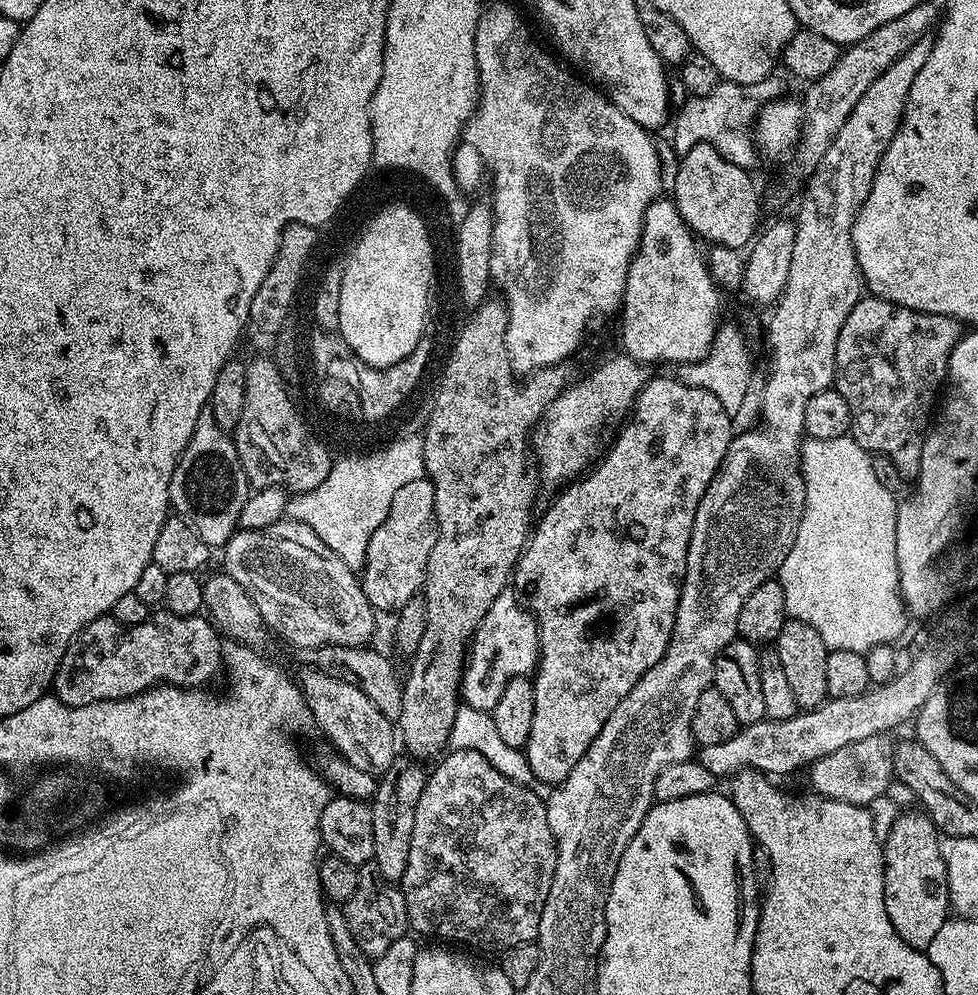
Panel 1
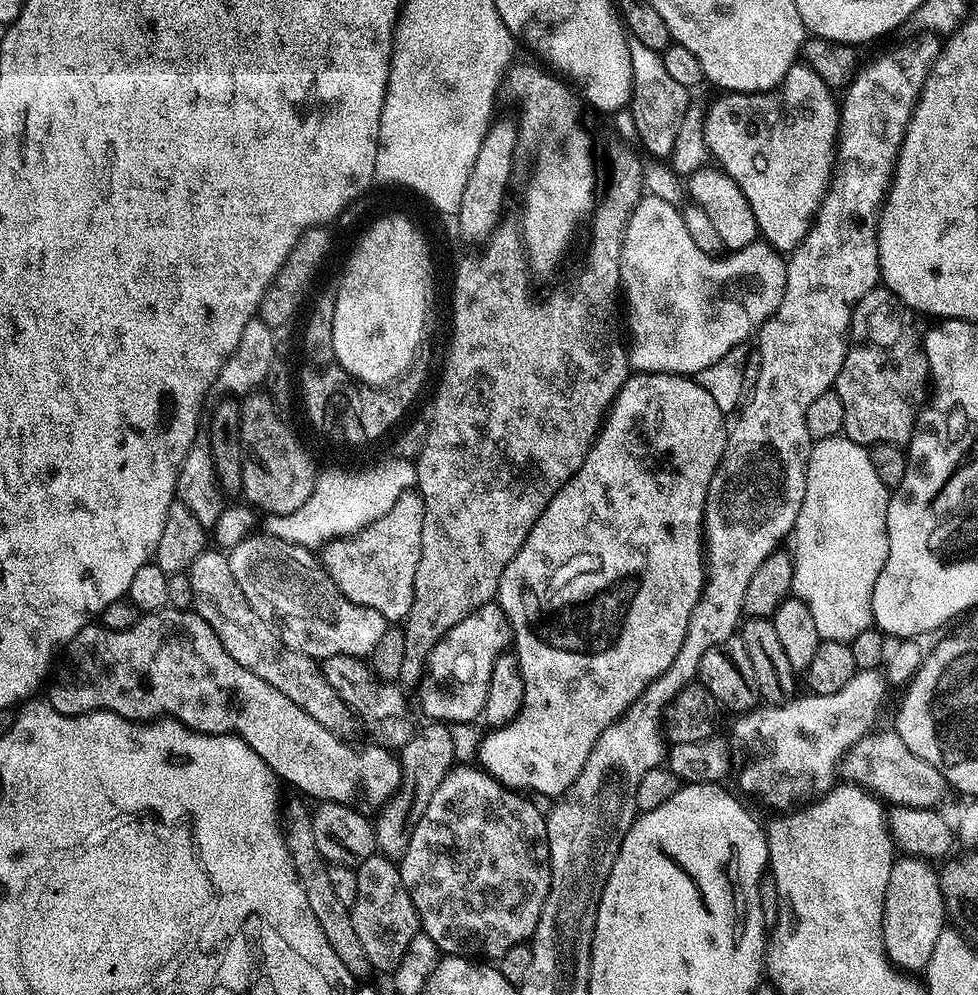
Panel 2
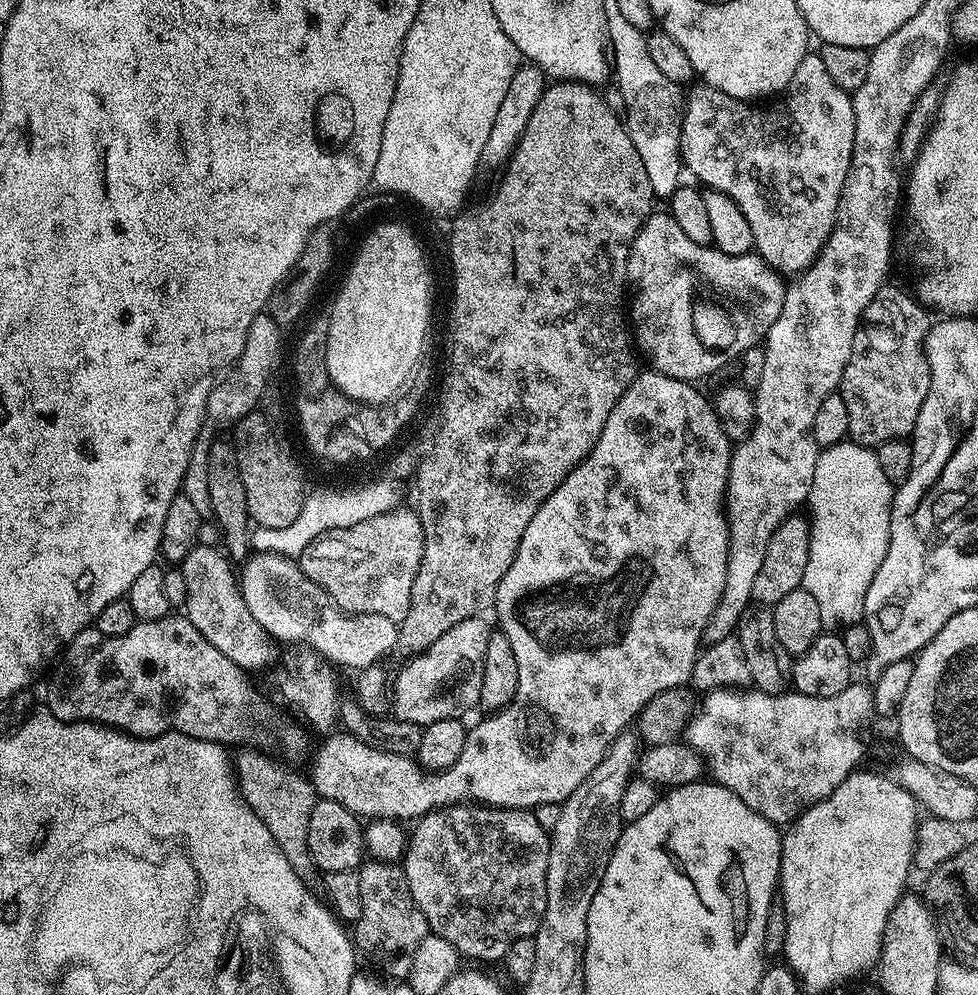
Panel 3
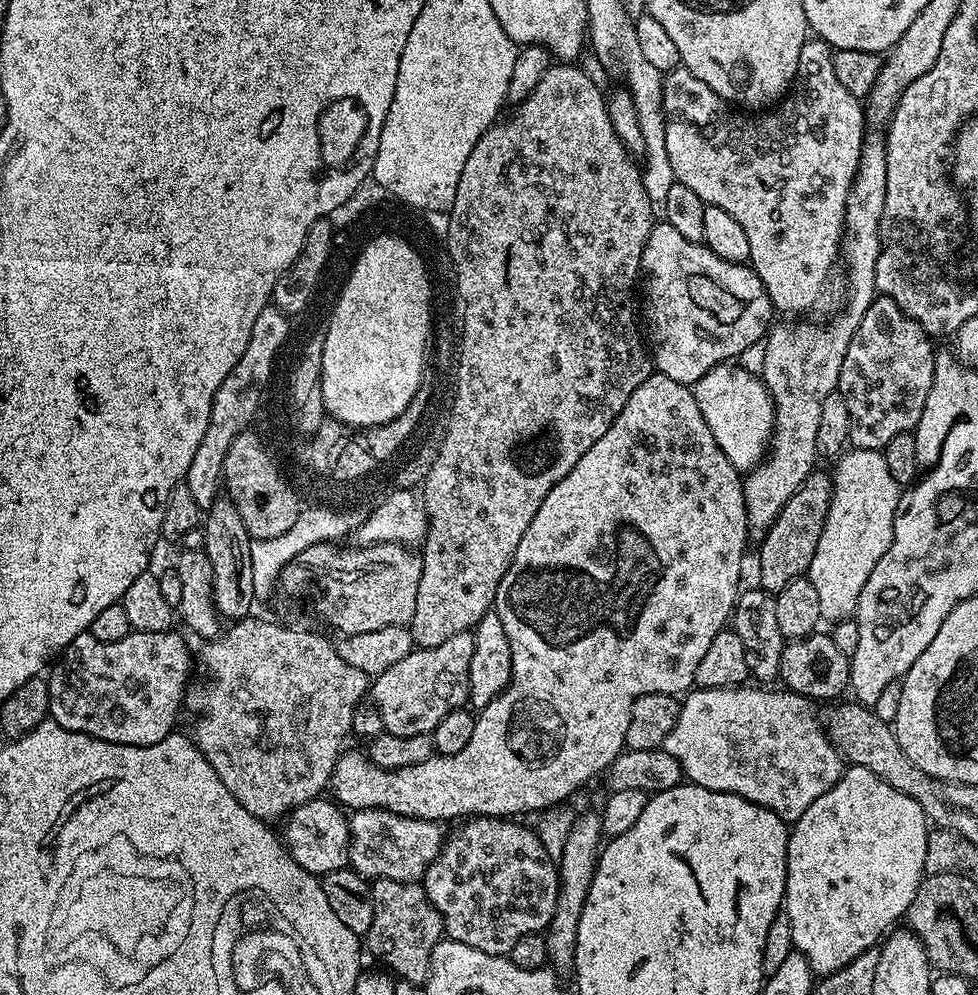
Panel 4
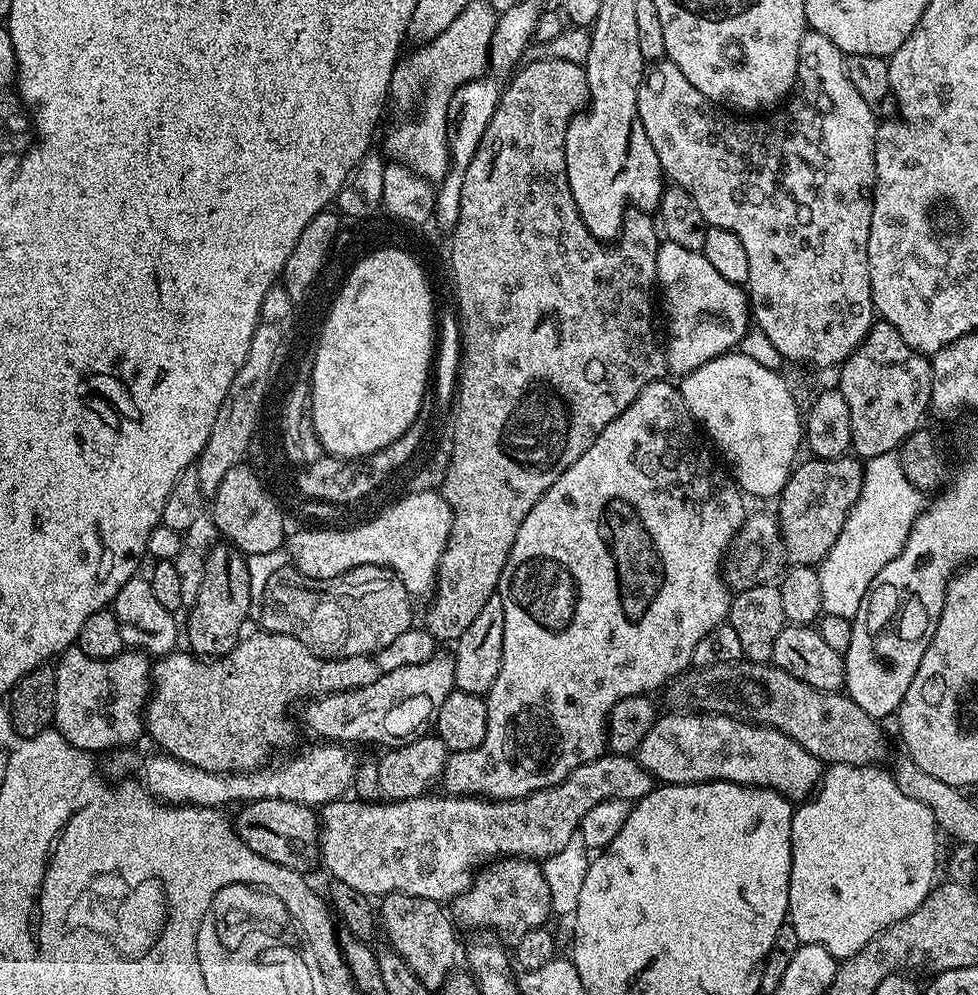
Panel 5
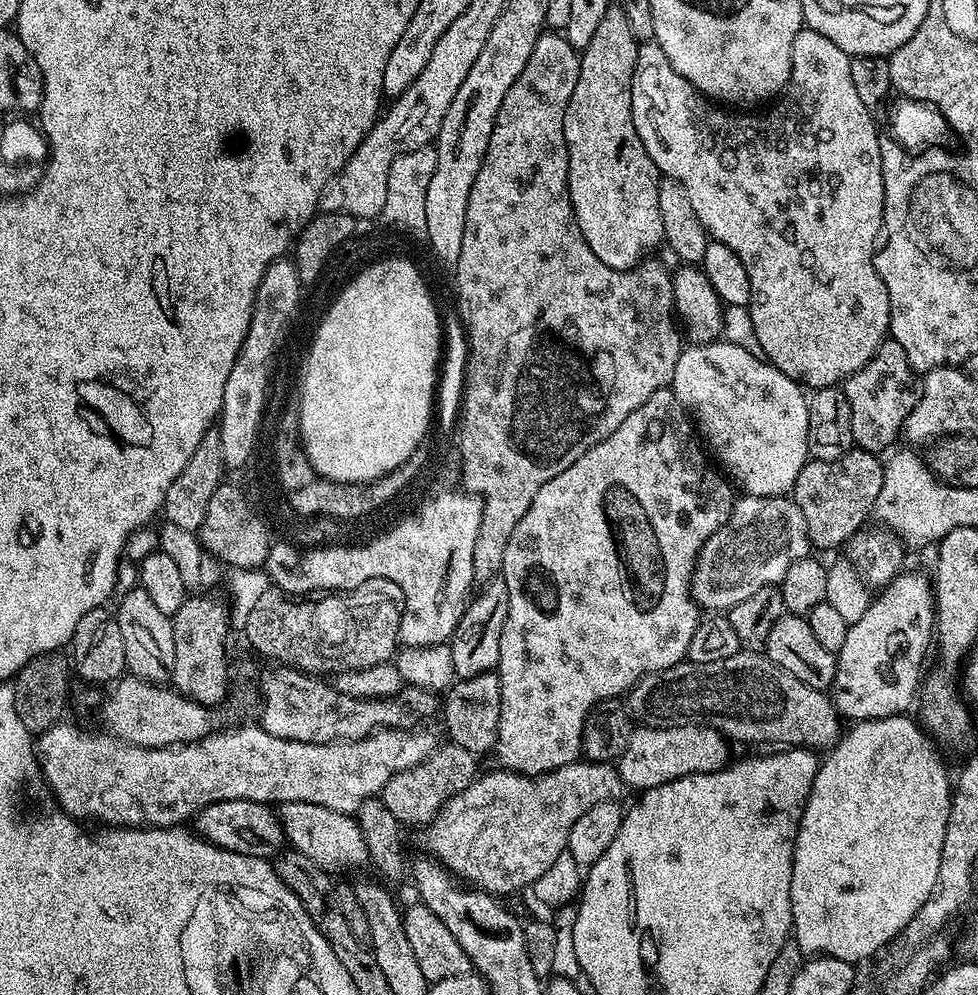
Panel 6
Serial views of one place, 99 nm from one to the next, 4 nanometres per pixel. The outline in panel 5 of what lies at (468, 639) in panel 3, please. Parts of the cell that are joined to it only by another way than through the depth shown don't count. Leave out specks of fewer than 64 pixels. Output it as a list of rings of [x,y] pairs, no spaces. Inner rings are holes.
[[[437,654],[414,666],[381,672],[378,679],[361,688],[309,699],[303,705],[304,724],[314,735],[321,736],[321,741],[335,742],[340,746],[396,746],[427,729],[424,727],[435,721],[437,710],[455,688],[453,657]]]

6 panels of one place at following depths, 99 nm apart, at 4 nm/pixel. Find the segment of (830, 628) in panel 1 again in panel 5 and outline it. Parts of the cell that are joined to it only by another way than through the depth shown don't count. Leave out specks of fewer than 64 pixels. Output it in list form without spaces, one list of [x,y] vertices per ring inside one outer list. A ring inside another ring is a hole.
[[[896,452],[878,454],[864,464],[864,485],[858,502],[838,534],[838,542],[830,546],[830,554],[818,566],[818,582],[822,582],[822,606],[827,614],[852,620],[862,606],[862,598],[870,590],[878,570],[886,562],[894,562],[908,541],[910,530],[922,511],[922,494],[910,486],[910,478],[902,470],[902,462]]]

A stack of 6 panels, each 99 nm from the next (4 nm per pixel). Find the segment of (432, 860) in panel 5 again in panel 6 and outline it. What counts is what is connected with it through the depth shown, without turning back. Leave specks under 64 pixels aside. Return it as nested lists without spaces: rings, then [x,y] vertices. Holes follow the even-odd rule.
[[[579,759],[553,772],[541,776],[523,776],[520,772],[495,770],[477,775],[476,779],[446,801],[432,823],[423,829],[427,855],[448,869],[465,885],[491,892],[497,898],[508,898],[511,892],[531,889],[536,880],[554,866],[558,856],[568,850],[570,830],[590,806],[598,802],[623,801],[626,785],[620,777],[620,769],[615,763],[599,764],[593,760]],[[286,802],[279,805],[278,815],[285,841],[295,851],[306,854],[314,866],[322,866],[322,870],[337,874],[369,863],[366,842],[362,838],[362,830],[356,825],[355,815],[330,810],[314,802]]]

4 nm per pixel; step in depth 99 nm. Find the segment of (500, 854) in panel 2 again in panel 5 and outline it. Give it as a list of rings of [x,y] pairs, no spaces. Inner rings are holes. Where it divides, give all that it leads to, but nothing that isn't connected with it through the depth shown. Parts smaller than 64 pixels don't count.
[[[500,858],[481,867],[472,885],[451,901],[450,915],[457,925],[493,928],[501,932],[496,933],[501,937],[515,938],[526,934],[526,930],[545,927],[553,910],[543,867],[537,861],[523,858]]]

